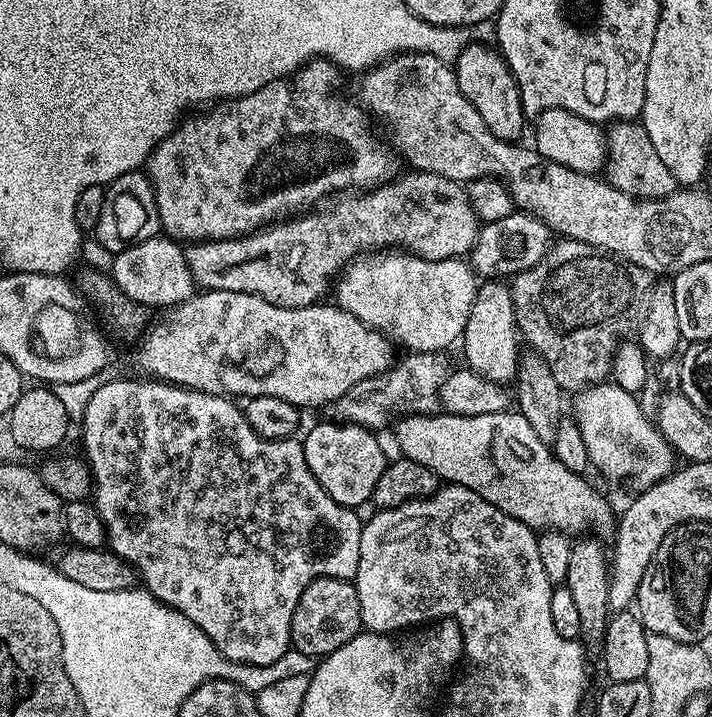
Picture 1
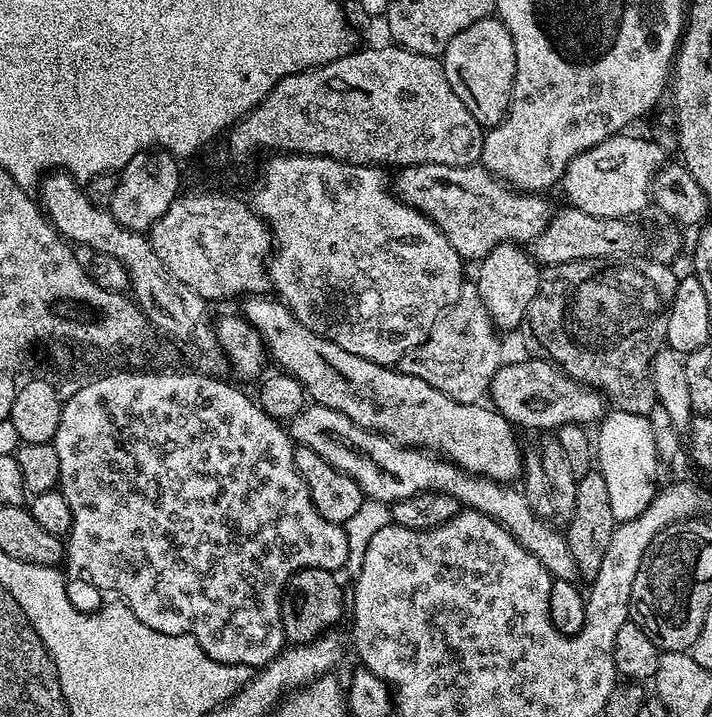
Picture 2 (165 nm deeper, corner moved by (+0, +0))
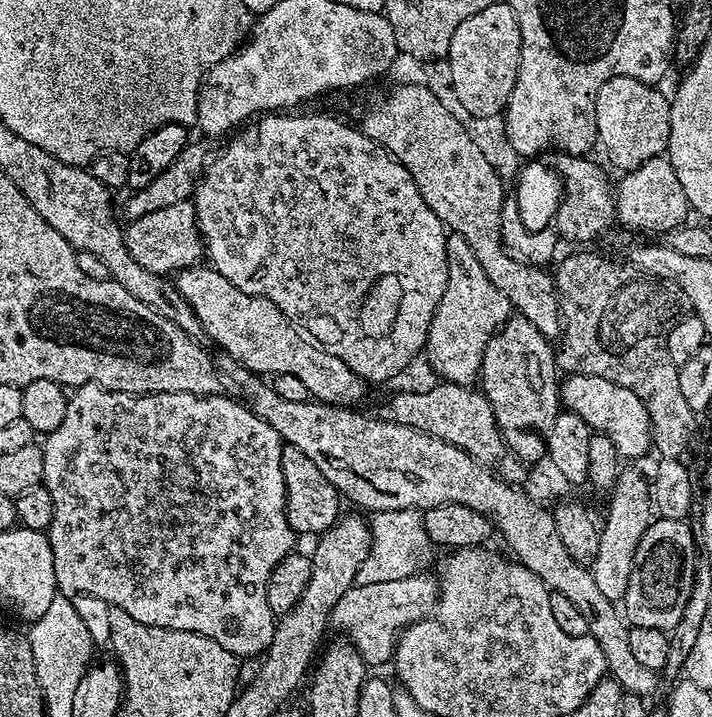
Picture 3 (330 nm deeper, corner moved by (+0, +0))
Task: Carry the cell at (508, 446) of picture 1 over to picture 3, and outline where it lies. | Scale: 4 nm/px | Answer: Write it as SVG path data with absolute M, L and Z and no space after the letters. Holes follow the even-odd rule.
M211 266L185 268L179 273L178 287L182 298L186 298L186 302L200 319L203 335L205 337L208 335L226 355L232 356L228 358L241 364L249 372L267 374L269 377L278 374L294 374L294 378L299 378L306 385L309 397L329 406L356 406L356 403L363 398L364 388L366 388L365 380L350 371L346 362L342 362L342 358L334 358L334 354L322 350L319 344L306 338L305 333L267 297L243 293Z

